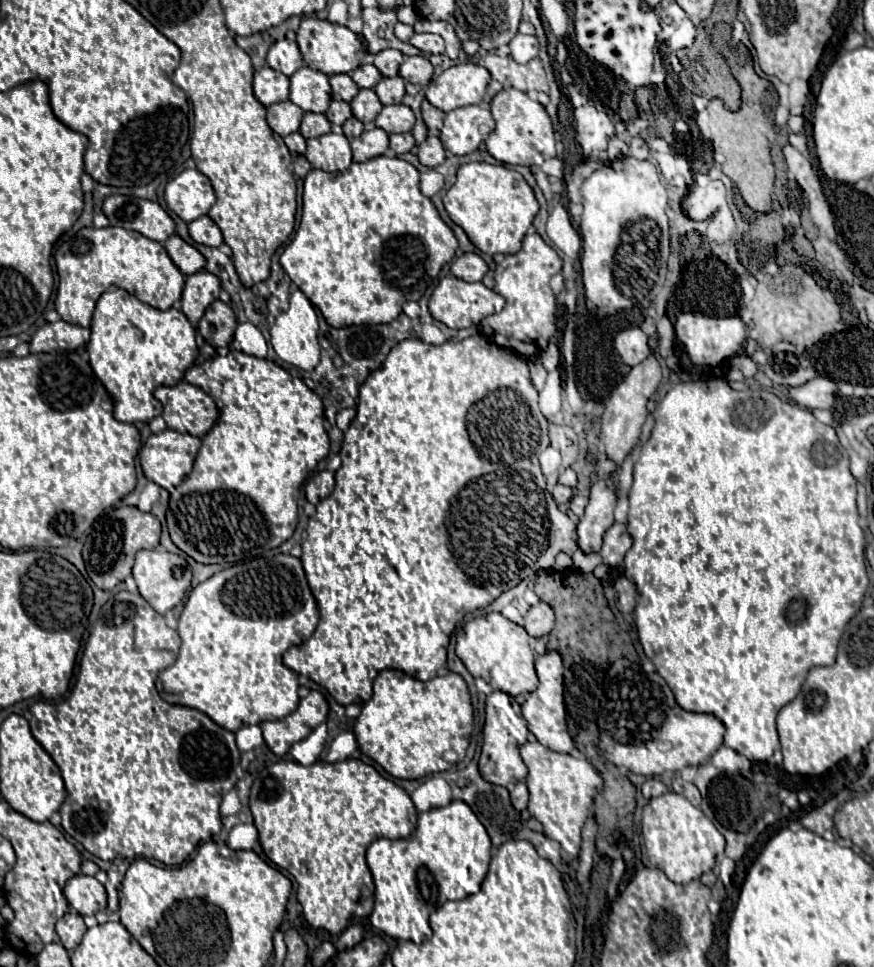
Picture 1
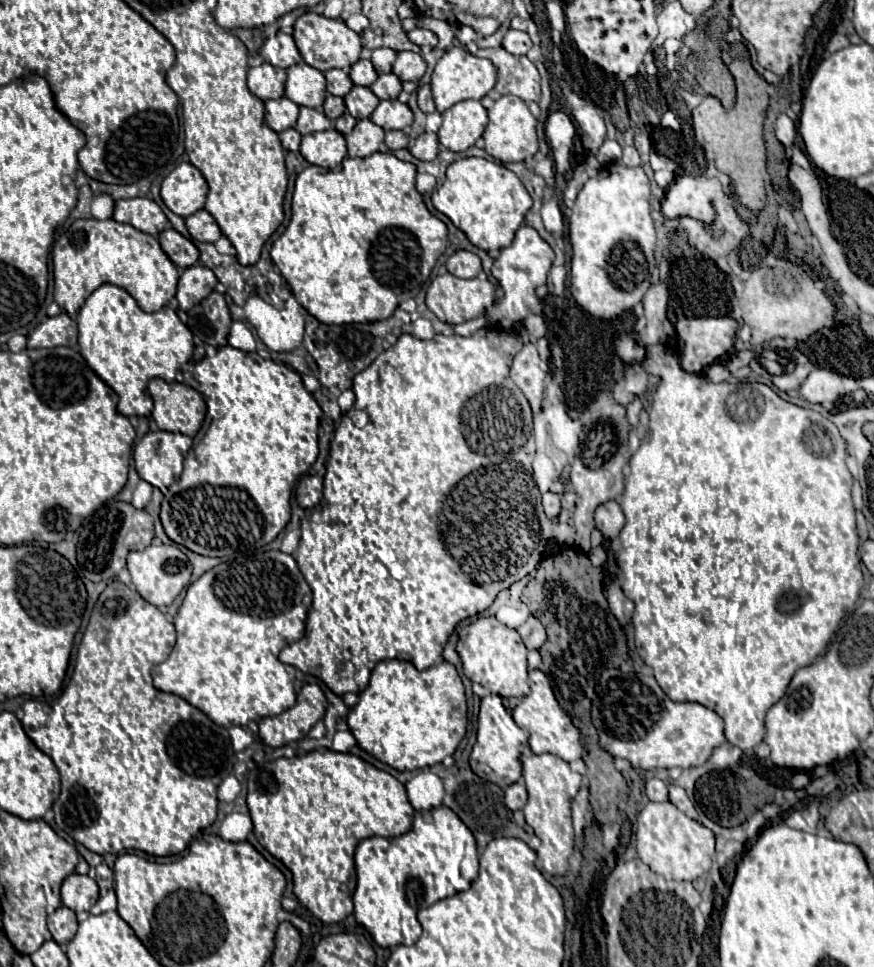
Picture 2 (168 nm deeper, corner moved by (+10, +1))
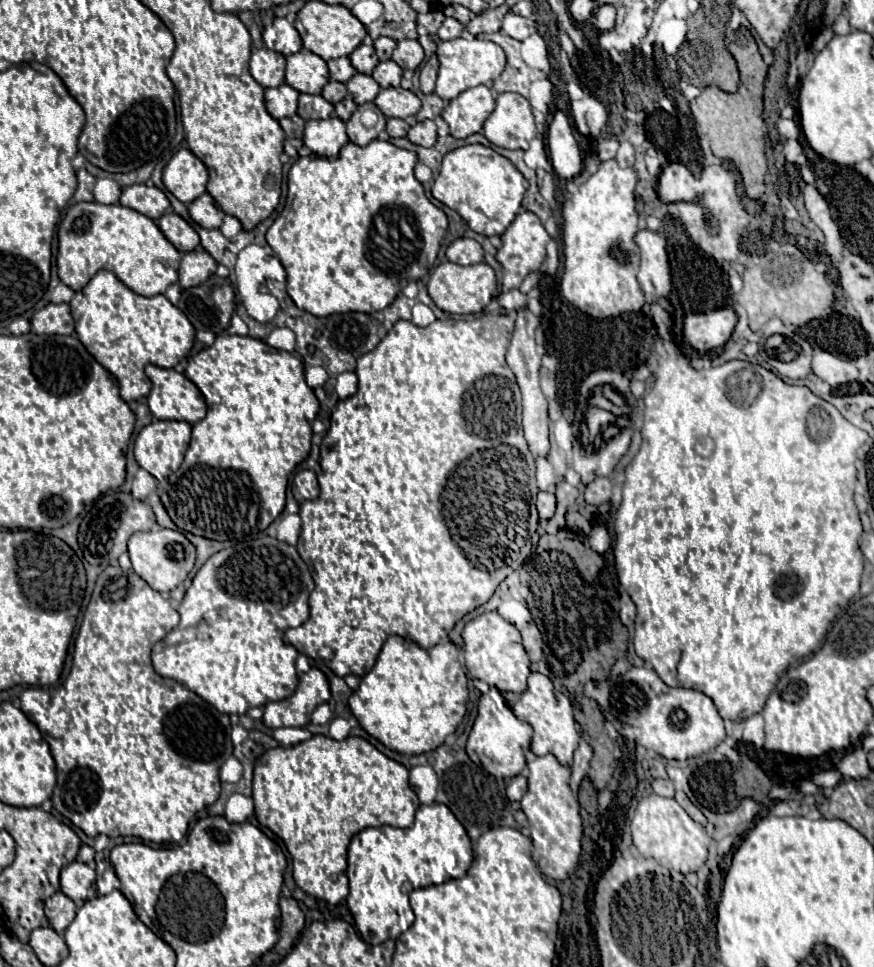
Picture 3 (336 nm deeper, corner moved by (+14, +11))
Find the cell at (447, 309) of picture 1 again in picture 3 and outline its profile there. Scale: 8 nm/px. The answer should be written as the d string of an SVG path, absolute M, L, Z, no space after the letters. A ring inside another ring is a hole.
M444 262L436 266L428 280L428 294L436 302L436 306L448 314L478 314L482 312L490 300L496 296L496 274L486 264L472 264L472 266L458 266L452 262Z

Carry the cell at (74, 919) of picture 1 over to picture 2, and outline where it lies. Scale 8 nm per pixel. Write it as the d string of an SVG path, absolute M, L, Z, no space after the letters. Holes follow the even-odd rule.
M60 906L54 914L48 916L48 930L60 946L64 946L66 942L70 942L74 938L76 928L78 928L76 914L66 906Z

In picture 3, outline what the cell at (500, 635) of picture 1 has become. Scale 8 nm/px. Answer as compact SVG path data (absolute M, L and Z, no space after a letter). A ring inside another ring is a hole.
M484 612L482 616L470 620L462 632L464 638L464 664L469 678L486 682L489 688L500 690L502 696L506 692L522 694L526 690L526 680L530 676L530 660L522 646L522 636L506 622L498 612Z

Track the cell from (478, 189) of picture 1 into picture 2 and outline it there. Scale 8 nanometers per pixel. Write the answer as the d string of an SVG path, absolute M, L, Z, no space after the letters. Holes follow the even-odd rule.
M460 158L448 166L446 180L432 194L432 204L448 216L468 240L482 250L500 250L512 244L524 214L532 206L532 198L520 178L508 168L484 158Z

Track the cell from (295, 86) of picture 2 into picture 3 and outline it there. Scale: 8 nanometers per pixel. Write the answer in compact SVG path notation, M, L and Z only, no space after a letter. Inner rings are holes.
M302 48L300 52L286 58L286 82L298 92L320 94L324 84L330 80L326 62L314 52Z

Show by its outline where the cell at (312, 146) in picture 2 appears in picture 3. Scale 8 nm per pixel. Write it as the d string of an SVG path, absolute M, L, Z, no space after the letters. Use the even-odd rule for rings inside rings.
M338 116L326 120L308 120L304 130L304 144L318 156L338 156L340 148L348 142L346 124Z

